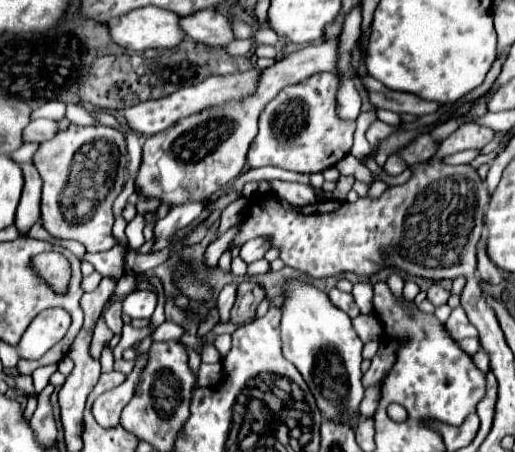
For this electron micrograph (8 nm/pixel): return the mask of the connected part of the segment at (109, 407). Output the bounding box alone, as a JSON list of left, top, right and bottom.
[93,352,149,428]

